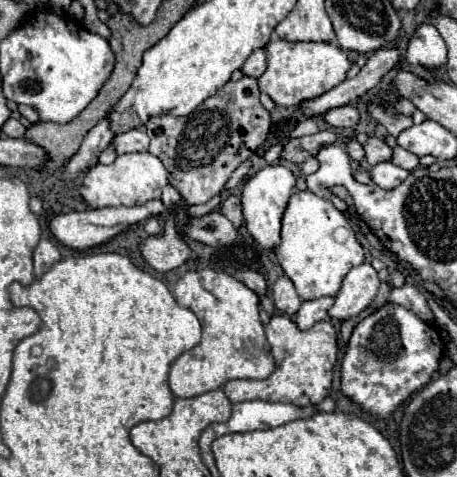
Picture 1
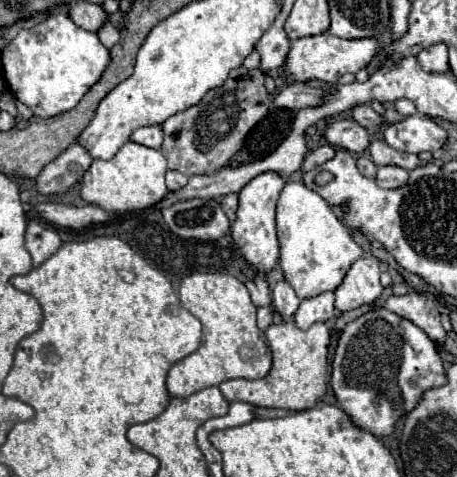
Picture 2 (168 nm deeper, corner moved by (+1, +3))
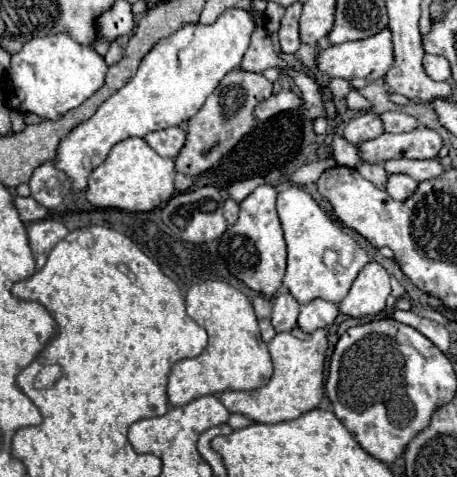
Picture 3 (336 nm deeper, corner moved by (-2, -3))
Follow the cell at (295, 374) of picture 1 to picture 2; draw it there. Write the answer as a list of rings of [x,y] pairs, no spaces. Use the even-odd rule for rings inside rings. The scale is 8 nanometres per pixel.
[[[285,321],[281,325],[271,325],[265,331],[273,353],[273,367],[263,379],[231,379],[219,385],[223,397],[231,401],[245,401],[255,407],[275,407],[289,411],[305,411],[317,405],[325,395],[327,387],[327,349],[329,349],[329,329],[325,323],[315,323],[307,331],[297,329],[295,323]]]

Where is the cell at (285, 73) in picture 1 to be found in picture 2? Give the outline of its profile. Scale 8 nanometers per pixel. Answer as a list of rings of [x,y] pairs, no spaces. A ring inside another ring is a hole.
[[[329,33],[303,37],[291,43],[291,51],[287,55],[285,71],[293,81],[309,81],[309,79],[321,79],[327,83],[337,83],[337,79],[345,73],[357,73],[359,69],[369,67],[369,63],[375,59],[379,51],[377,39],[339,39]]]

